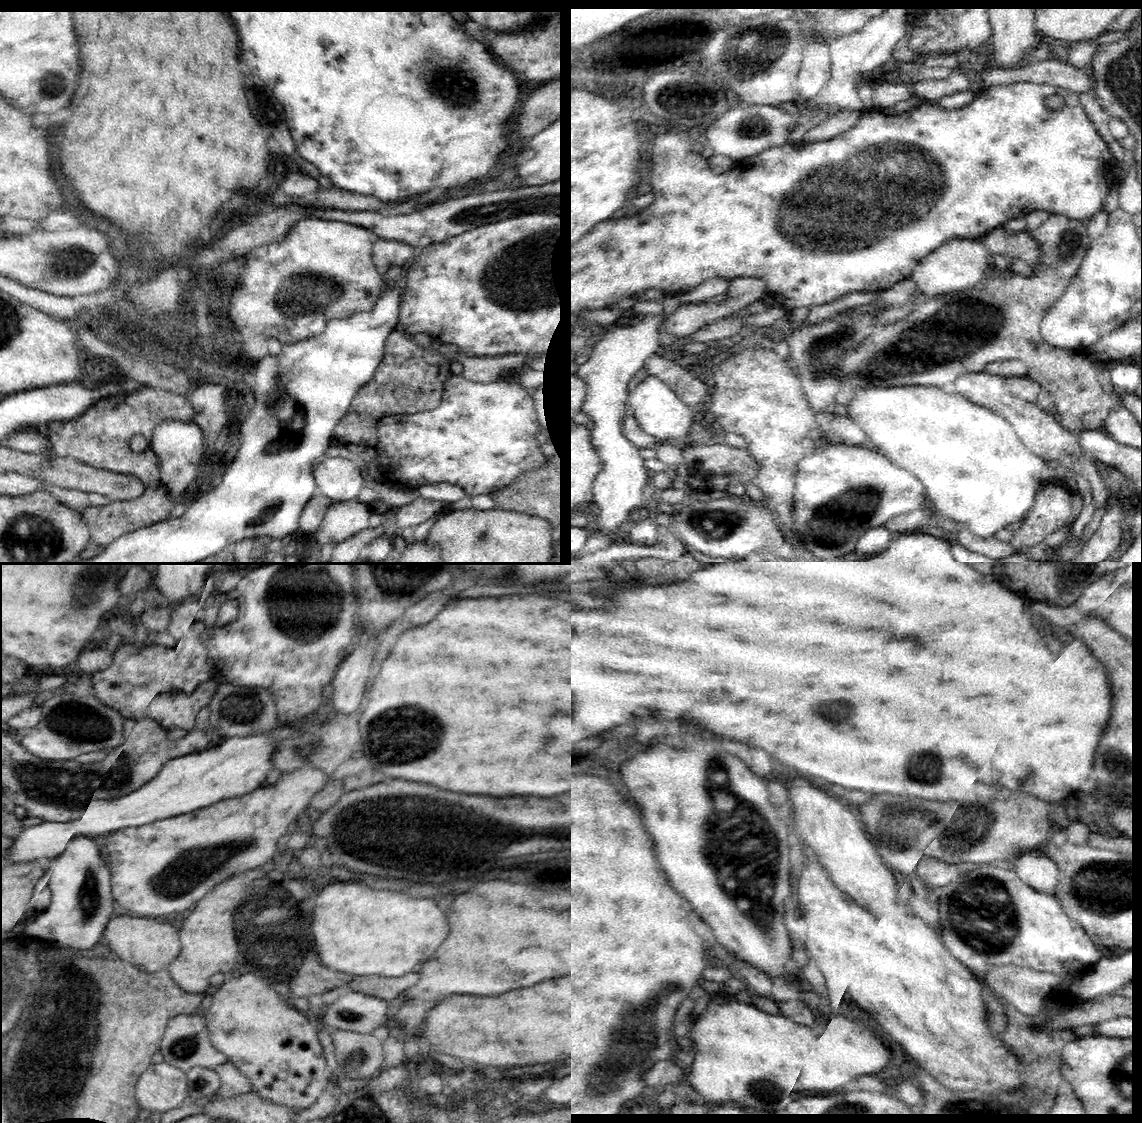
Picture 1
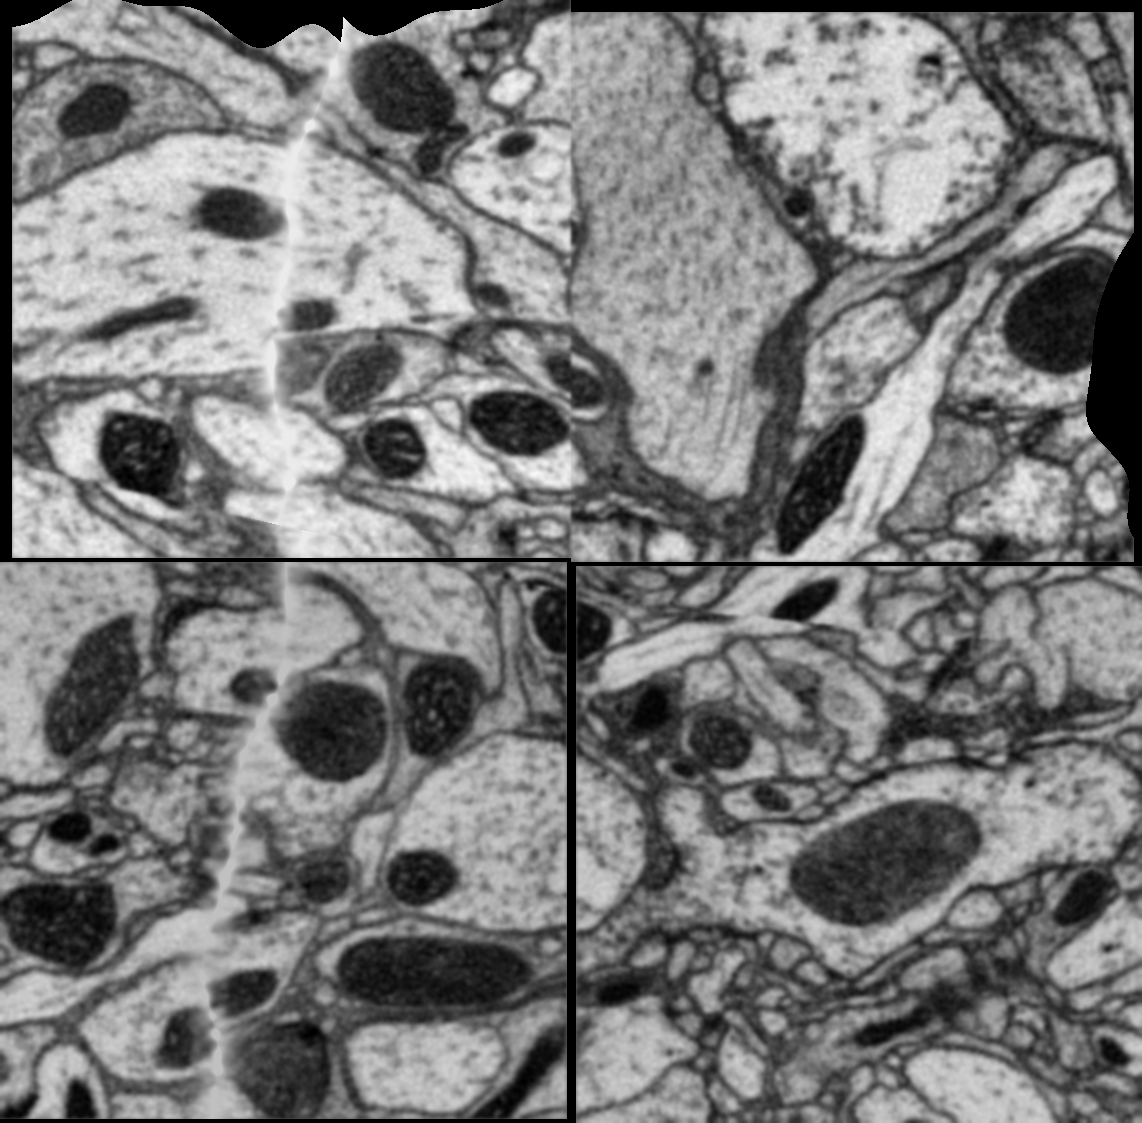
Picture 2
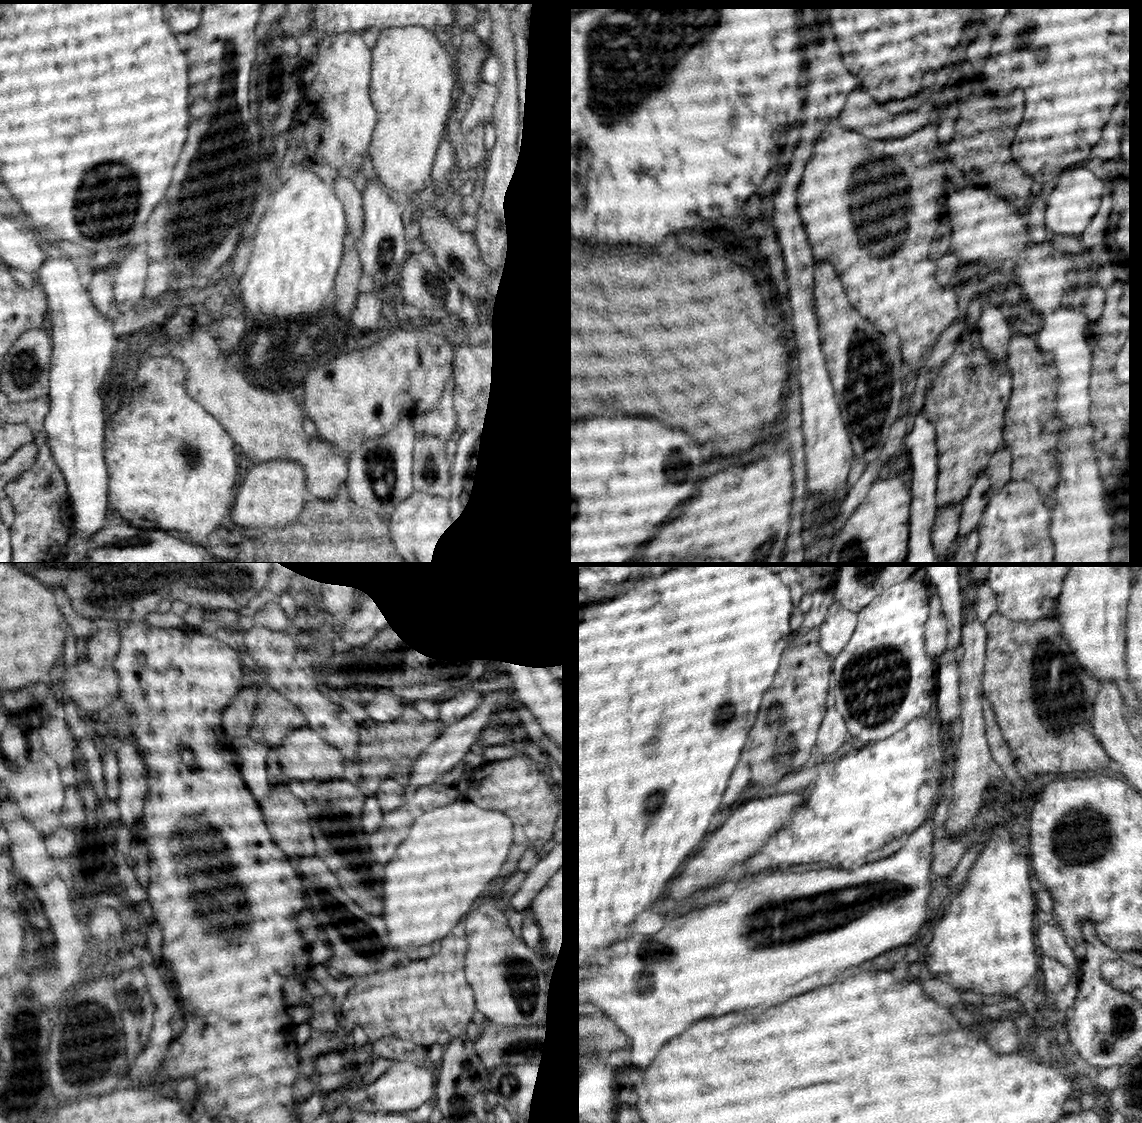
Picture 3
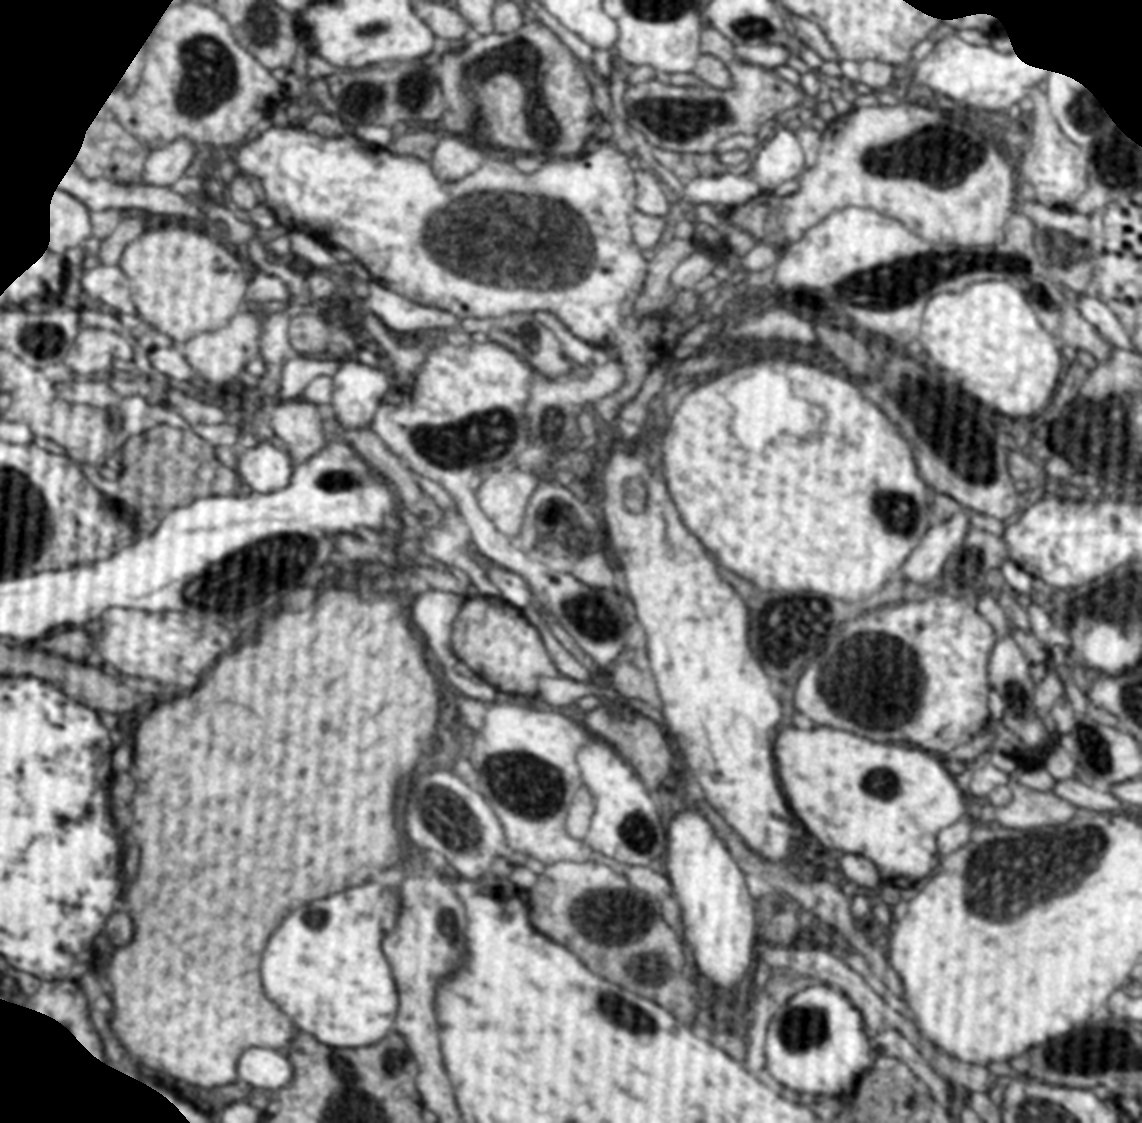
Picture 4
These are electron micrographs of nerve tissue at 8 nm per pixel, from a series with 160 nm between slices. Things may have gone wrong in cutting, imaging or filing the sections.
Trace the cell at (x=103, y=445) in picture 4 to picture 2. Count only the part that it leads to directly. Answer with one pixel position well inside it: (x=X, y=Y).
(x=1060, y=438)

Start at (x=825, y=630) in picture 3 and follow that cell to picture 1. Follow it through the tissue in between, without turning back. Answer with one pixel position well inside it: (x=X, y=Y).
(x=1035, y=869)

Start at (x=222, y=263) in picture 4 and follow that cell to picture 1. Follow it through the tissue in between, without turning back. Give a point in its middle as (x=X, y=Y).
(x=490, y=552)

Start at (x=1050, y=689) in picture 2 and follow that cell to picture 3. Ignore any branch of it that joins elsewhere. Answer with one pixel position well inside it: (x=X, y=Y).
(x=92, y=687)

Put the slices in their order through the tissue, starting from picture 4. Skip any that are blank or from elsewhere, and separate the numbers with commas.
4, 2, 1, 3

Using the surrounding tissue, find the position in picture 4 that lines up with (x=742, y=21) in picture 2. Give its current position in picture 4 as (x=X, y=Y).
(x=43, y=951)

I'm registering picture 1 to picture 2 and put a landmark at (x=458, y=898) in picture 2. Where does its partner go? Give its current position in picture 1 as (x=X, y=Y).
(x=425, y=758)

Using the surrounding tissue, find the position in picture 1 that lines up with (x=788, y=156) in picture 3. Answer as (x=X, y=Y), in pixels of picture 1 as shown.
(x=350, y=204)

